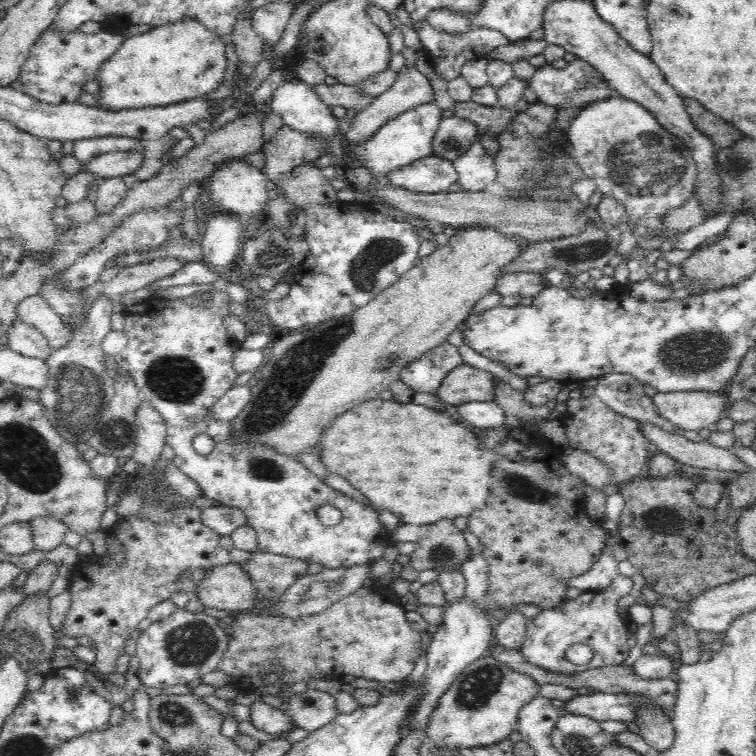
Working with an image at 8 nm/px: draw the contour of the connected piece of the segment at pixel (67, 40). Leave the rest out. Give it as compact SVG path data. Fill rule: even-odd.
M55 28L44 31L22 66L20 85L22 92L48 104L76 103L77 96L84 93L81 85L94 80L99 66L105 63L124 44L126 38L116 29L102 29L96 34L80 30L57 32Z

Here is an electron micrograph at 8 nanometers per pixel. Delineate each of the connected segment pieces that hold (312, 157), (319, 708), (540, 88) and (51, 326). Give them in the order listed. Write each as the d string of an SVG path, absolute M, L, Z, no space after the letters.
M284 125L261 148L266 159L263 174L279 187L283 178L290 176L300 164L315 163L328 153L323 150L326 142L318 142L314 137Z
M305 689L286 701L287 713L294 719L301 734L315 732L339 715L335 698L315 689Z
M580 62L564 68L553 68L553 65L545 63L543 67L536 68L530 82L530 88L537 94L540 103L558 108L580 108L594 101L609 99L617 96L617 92L610 88L609 83L599 74L594 67Z
M40 293L27 296L16 308L24 323L36 327L48 339L50 348L64 346L72 338L72 330L62 322Z

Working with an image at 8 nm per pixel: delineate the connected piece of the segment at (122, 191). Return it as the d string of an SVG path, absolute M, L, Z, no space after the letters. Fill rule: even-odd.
M133 174L104 180L100 187L96 189L98 193L98 200L95 202L97 215L109 213L112 209L115 209L116 204L120 204L124 200L124 196L132 190L132 186L136 182L138 180Z

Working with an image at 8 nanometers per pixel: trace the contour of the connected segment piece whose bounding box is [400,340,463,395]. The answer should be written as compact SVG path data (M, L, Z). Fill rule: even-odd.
M446 340L404 367L400 378L416 392L436 395L446 375L462 363L458 347Z

